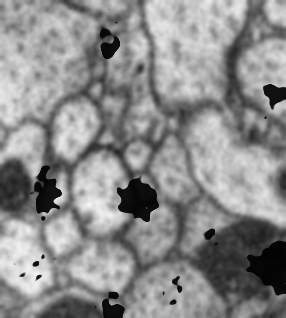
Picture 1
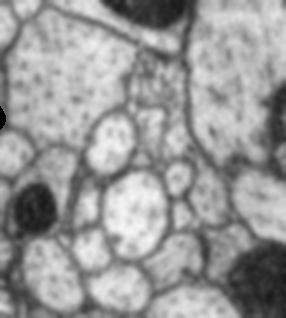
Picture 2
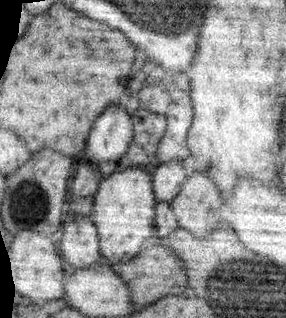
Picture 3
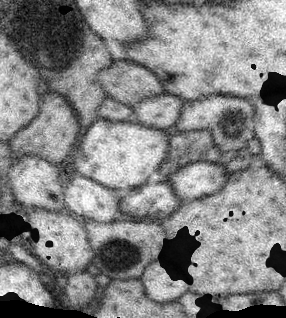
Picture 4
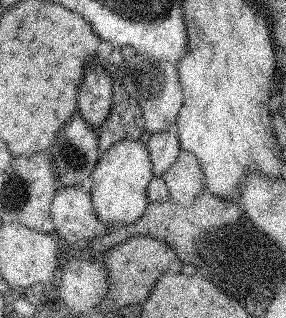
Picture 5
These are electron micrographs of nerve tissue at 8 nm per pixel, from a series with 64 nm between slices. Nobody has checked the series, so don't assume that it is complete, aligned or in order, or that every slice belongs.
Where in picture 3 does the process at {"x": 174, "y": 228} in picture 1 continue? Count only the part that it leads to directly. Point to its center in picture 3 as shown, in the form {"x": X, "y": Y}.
{"x": 156, "y": 271}

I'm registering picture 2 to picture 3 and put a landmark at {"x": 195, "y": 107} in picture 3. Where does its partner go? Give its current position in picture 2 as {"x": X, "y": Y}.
{"x": 193, "y": 98}

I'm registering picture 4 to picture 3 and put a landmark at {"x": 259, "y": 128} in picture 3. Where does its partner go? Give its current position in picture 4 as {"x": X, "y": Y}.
{"x": 212, "y": 30}

